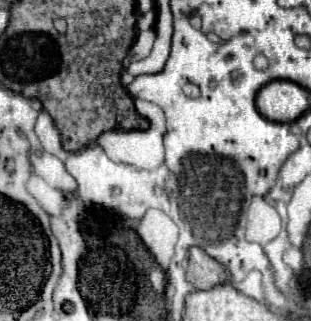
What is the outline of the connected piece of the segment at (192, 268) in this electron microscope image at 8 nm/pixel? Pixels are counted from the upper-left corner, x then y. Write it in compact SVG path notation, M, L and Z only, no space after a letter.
M192 247L186 279L196 289L210 289L210 287L214 287L218 283L230 281L230 273L218 261L208 257L200 247Z

